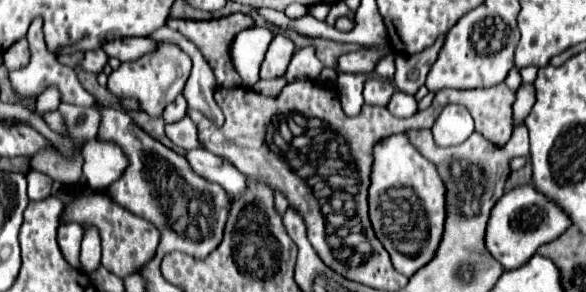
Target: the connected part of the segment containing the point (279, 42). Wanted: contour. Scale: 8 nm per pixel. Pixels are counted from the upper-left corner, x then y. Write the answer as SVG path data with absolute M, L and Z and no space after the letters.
M274 36L268 50L266 50L266 56L264 56L264 62L260 66L260 78L280 78L290 62L294 54L294 44L284 38L284 36Z

